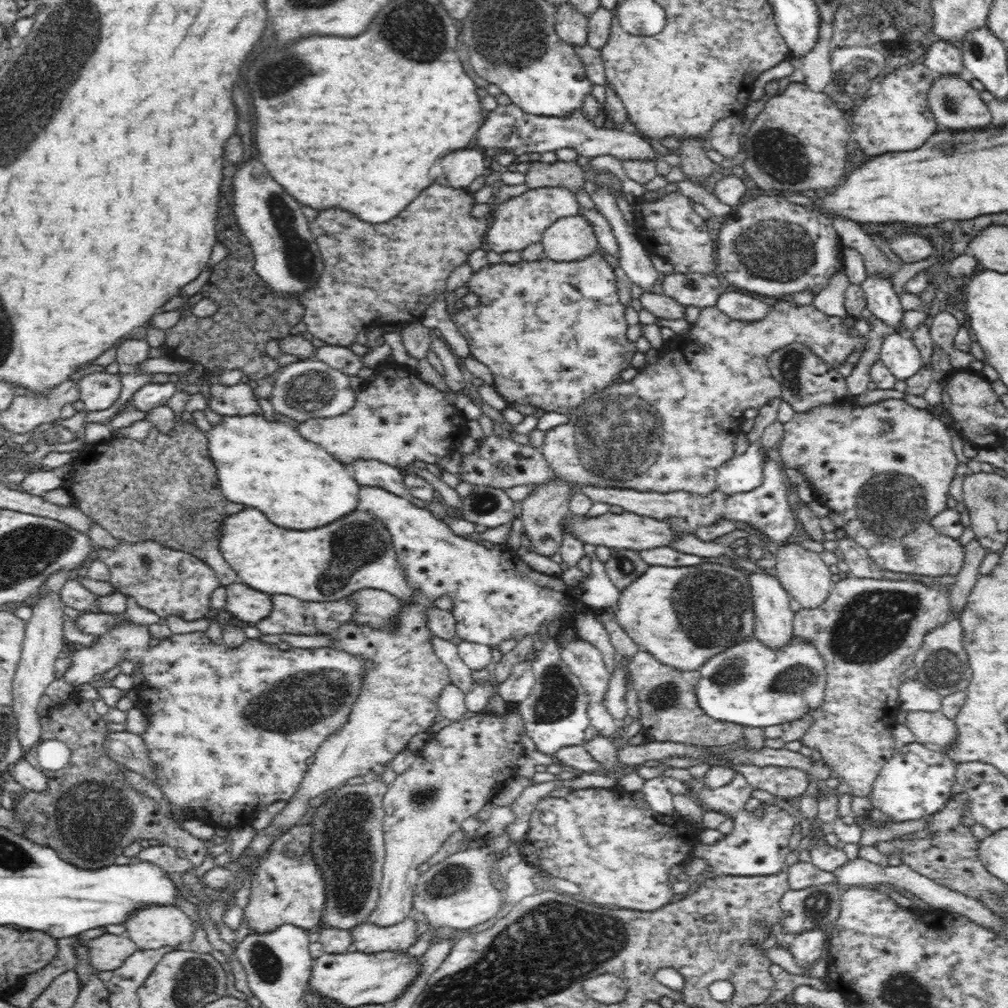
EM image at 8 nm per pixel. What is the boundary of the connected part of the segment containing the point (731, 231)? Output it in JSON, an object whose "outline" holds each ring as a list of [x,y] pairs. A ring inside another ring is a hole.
{"outline":[[[758,196],[739,207],[726,218],[716,242],[716,274],[728,291],[748,290],[762,296],[778,299],[800,292],[818,295],[830,284],[832,276],[842,270],[843,245],[833,227],[833,220],[810,210],[807,206],[792,204],[784,196]]]}

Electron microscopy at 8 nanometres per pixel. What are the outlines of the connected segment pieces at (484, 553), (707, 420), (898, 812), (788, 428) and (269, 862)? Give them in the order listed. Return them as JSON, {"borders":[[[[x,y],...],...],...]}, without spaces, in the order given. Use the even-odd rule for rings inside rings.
{"borders":[[[[360,485],[358,509],[370,511],[388,529],[398,565],[413,588],[419,588],[430,600],[447,596],[453,602],[451,613],[455,618],[455,631],[462,641],[498,647],[506,640],[520,641],[525,636],[537,640],[538,631],[544,624],[556,618],[573,617],[575,614],[590,614],[592,607],[579,597],[579,589],[568,589],[560,576],[536,572],[526,562],[520,560],[517,551],[506,544],[499,547],[480,545],[480,542],[456,535],[445,521],[438,520],[426,508],[418,507],[397,494],[377,486]]],[[[784,300],[779,301],[780,304],[776,306],[770,306],[771,310],[768,315],[756,322],[744,322],[743,320],[734,320],[728,315],[723,314],[718,308],[705,307],[700,310],[700,315],[694,326],[691,326],[689,331],[680,344],[686,344],[688,340],[692,341],[690,346],[674,346],[674,344],[668,345],[666,341],[663,347],[659,350],[656,364],[642,366],[640,372],[636,375],[636,378],[632,378],[629,381],[620,381],[614,383],[612,386],[607,386],[602,390],[596,391],[590,398],[587,398],[578,408],[572,410],[569,415],[568,424],[560,424],[545,432],[544,444],[539,449],[542,456],[548,461],[548,467],[554,471],[554,480],[546,482],[546,484],[536,484],[536,490],[532,490],[532,494],[521,500],[522,512],[519,519],[524,526],[524,532],[526,536],[526,545],[534,550],[536,553],[542,556],[552,556],[559,550],[564,534],[561,532],[561,523],[564,518],[567,518],[571,512],[569,511],[569,498],[578,492],[575,492],[575,488],[579,486],[596,486],[602,488],[617,488],[617,489],[634,489],[640,492],[657,492],[657,493],[671,493],[676,491],[684,491],[694,494],[710,494],[717,488],[717,470],[725,462],[728,462],[735,454],[735,444],[733,442],[732,435],[742,431],[744,427],[743,412],[748,408],[759,409],[764,406],[770,399],[780,397],[782,394],[781,386],[779,382],[771,375],[768,368],[768,357],[772,352],[784,348],[787,344],[793,342],[800,342],[804,346],[808,347],[810,351],[816,354],[816,358],[824,361],[824,364],[830,365],[832,369],[838,369],[842,362],[846,361],[846,358],[850,356],[851,352],[858,350],[860,353],[864,350],[864,344],[866,344],[865,336],[860,336],[853,329],[848,333],[846,325],[844,325],[842,317],[828,316],[816,309],[814,304],[807,306],[798,306],[794,303],[788,304]]],[[[913,743],[900,745],[888,759],[876,778],[872,793],[868,796],[872,809],[880,809],[895,822],[922,819],[946,808],[953,797],[952,786],[956,783],[957,764],[942,750]]],[[[848,397],[845,400],[840,400],[840,402],[832,402],[832,404],[824,404],[824,406],[812,408],[808,412],[796,413],[790,422],[783,424],[784,434],[777,448],[779,449],[780,460],[783,462],[783,468],[796,468],[796,470],[804,474],[805,478],[808,478],[812,484],[814,500],[844,517],[843,529],[847,537],[855,539],[858,544],[865,547],[868,554],[871,555],[883,570],[929,577],[944,575],[956,576],[963,565],[965,553],[964,542],[959,542],[954,537],[945,537],[944,534],[940,534],[936,529],[932,528],[932,518],[936,518],[936,514],[946,509],[950,484],[952,484],[952,480],[956,476],[956,466],[959,464],[958,459],[954,455],[952,440],[948,430],[949,427],[940,421],[936,415],[928,412],[927,409],[919,409],[908,404],[904,401],[904,398],[886,399],[866,406],[856,406],[854,399]]],[[[298,824],[282,833],[267,850],[267,853],[257,862],[257,867],[251,872],[251,895],[243,910],[243,918],[248,923],[250,933],[270,933],[280,926],[290,924],[308,931],[322,926],[325,905],[325,886],[319,867],[309,851],[309,840],[313,830],[308,824]]]]}

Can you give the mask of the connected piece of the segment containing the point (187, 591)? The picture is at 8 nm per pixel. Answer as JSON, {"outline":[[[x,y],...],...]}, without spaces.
{"outline":[[[156,540],[121,541],[116,550],[97,550],[97,559],[111,572],[109,582],[115,592],[133,596],[136,602],[155,612],[165,622],[171,614],[185,620],[198,620],[210,612],[210,595],[221,582],[216,571],[190,553],[164,547]]]}

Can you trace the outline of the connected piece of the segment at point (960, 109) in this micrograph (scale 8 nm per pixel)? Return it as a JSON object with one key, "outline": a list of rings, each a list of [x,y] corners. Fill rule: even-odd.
{"outline":[[[956,74],[939,75],[928,89],[928,104],[939,128],[978,129],[991,125],[992,115],[987,104],[982,101],[979,91]]]}

